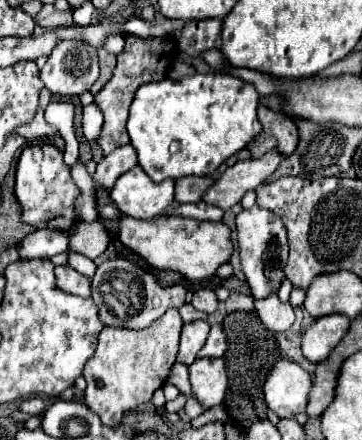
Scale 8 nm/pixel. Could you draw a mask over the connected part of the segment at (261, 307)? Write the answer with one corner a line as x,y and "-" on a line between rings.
272,294
266,300
256,300
256,312
258,312
262,324
272,332
284,332
294,322
292,306
280,302
276,294

